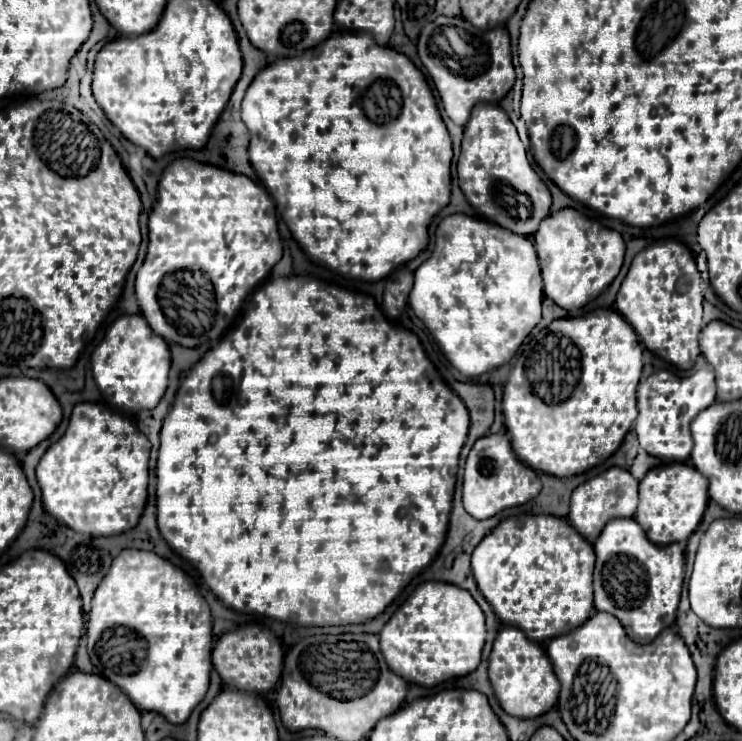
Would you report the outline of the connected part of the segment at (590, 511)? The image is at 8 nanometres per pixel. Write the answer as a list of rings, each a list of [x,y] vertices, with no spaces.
[[[611,467],[609,471],[606,470],[595,479],[581,483],[573,491],[571,511],[569,511],[567,519],[577,529],[579,535],[583,535],[589,543],[595,543],[595,539],[599,537],[599,533],[603,531],[607,521],[619,519],[619,517],[633,517],[639,501],[638,486],[639,481],[635,481],[629,471],[625,471],[621,467]]]

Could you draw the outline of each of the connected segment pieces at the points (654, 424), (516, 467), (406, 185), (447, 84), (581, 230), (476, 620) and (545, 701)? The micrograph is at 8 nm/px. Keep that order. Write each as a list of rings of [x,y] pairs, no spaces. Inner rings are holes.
[[[709,363],[708,369],[698,367],[698,371],[691,373],[689,377],[677,377],[666,370],[649,375],[637,387],[639,417],[635,421],[635,431],[641,447],[653,457],[661,457],[661,459],[669,459],[669,461],[687,461],[691,455],[691,449],[693,449],[693,437],[689,431],[689,423],[697,417],[699,411],[707,409],[713,403],[715,403],[715,369],[711,367],[711,363]]]
[[[505,433],[485,435],[475,441],[467,457],[465,475],[463,475],[463,505],[471,517],[489,519],[503,509],[517,507],[535,499],[539,491],[541,491],[541,481],[537,473],[515,457],[511,441]]]
[[[347,32],[347,33],[342,33],[342,34],[333,34],[333,35],[331,35],[331,36],[330,36],[330,37],[329,37],[329,39],[326,39],[326,40],[325,40],[325,41],[323,41],[323,43],[321,43],[321,44],[319,44],[319,45],[318,45],[318,46],[317,46],[317,51],[315,51],[315,49],[308,49],[308,50],[305,50],[305,51],[306,51],[306,52],[304,52],[304,53],[302,53],[302,54],[301,54],[301,55],[299,55],[299,57],[287,57],[287,58],[281,58],[281,59],[278,59],[278,60],[276,60],[276,61],[275,61],[275,62],[273,62],[273,63],[271,63],[271,65],[267,65],[267,67],[265,67],[265,69],[263,69],[263,71],[261,71],[261,73],[259,73],[259,75],[257,75],[257,77],[255,77],[255,81],[253,81],[253,83],[251,83],[251,85],[249,85],[249,89],[247,89],[247,93],[245,93],[245,99],[243,99],[243,107],[241,107],[241,119],[243,119],[243,123],[245,123],[245,125],[247,125],[247,129],[249,129],[249,133],[251,133],[251,145],[249,145],[249,159],[251,159],[251,165],[253,165],[253,169],[255,169],[255,173],[257,173],[257,177],[259,177],[259,179],[261,179],[261,183],[263,183],[263,185],[265,185],[265,189],[267,189],[267,191],[269,191],[269,195],[271,195],[271,197],[273,197],[273,201],[275,201],[275,205],[277,205],[277,211],[279,211],[279,213],[281,213],[281,217],[283,217],[283,221],[285,221],[285,223],[287,223],[287,227],[289,227],[289,231],[291,231],[291,233],[293,233],[293,237],[295,237],[295,239],[297,239],[297,243],[299,243],[299,245],[301,245],[301,247],[303,247],[303,251],[305,251],[305,253],[307,253],[307,255],[309,255],[309,257],[311,257],[311,259],[313,259],[313,261],[321,261],[321,263],[325,263],[325,265],[329,265],[329,267],[331,267],[331,269],[335,269],[335,271],[339,271],[339,273],[343,273],[343,275],[349,275],[349,277],[359,277],[359,279],[363,279],[363,281],[379,281],[379,279],[385,279],[385,277],[387,277],[387,275],[389,275],[389,273],[391,273],[391,271],[393,271],[393,269],[397,269],[397,267],[399,267],[399,265],[405,265],[405,263],[407,263],[407,261],[411,261],[411,259],[415,259],[415,257],[417,257],[417,255],[419,255],[419,251],[423,251],[423,249],[425,249],[425,247],[427,247],[427,244],[428,244],[428,241],[429,241],[429,233],[428,233],[428,228],[429,228],[429,225],[430,225],[430,223],[431,223],[431,221],[432,221],[432,219],[433,219],[433,217],[435,217],[435,215],[437,215],[437,213],[439,213],[439,211],[441,211],[441,209],[443,209],[443,207],[445,207],[445,205],[447,205],[447,203],[449,203],[449,195],[451,195],[451,159],[453,159],[453,149],[451,149],[451,137],[449,137],[449,133],[447,133],[447,127],[445,127],[445,123],[443,123],[443,119],[441,119],[441,115],[439,115],[439,109],[437,109],[437,103],[435,103],[435,97],[433,97],[433,93],[431,93],[431,89],[429,89],[429,85],[427,85],[427,81],[425,81],[425,77],[423,77],[423,73],[421,73],[421,71],[419,71],[419,69],[417,69],[417,67],[415,67],[415,65],[413,65],[413,63],[411,63],[411,61],[409,61],[409,59],[407,59],[407,57],[405,57],[405,55],[403,55],[403,53],[397,53],[397,51],[395,51],[395,49],[393,49],[393,48],[391,48],[391,47],[388,47],[388,46],[381,46],[381,45],[377,45],[377,43],[375,43],[375,41],[373,41],[373,37],[372,37],[372,36],[371,36],[371,35],[369,35],[369,34],[367,34],[367,33],[365,33],[365,32],[355,32],[355,33],[354,33],[354,32]],[[359,101],[361,101],[361,103],[363,103],[363,107],[365,107],[365,113],[367,113],[367,115],[369,115],[369,117],[375,117],[375,115],[377,115],[377,113],[379,113],[379,115],[377,115],[377,119],[373,119],[373,121],[369,121],[369,117],[367,117],[367,115],[365,115],[365,113],[363,113],[363,107],[361,107],[361,103],[359,103]],[[389,111],[397,111],[397,113],[395,113],[395,117],[389,117]]]
[[[497,27],[491,31],[491,59],[487,63],[487,71],[483,75],[477,75],[473,79],[467,79],[463,75],[457,75],[453,73],[449,67],[437,63],[437,65],[431,65],[431,69],[427,69],[437,91],[439,91],[439,97],[441,97],[441,103],[443,103],[443,109],[445,113],[449,115],[449,119],[457,125],[465,125],[469,121],[469,115],[471,115],[471,109],[475,103],[479,101],[489,101],[489,103],[497,103],[499,99],[503,99],[513,83],[515,83],[515,69],[513,69],[513,63],[511,63],[511,49],[509,49],[509,33],[505,27]]]
[[[561,209],[545,217],[533,239],[545,283],[543,291],[565,311],[581,309],[597,299],[601,291],[611,285],[623,265],[623,237],[613,229],[585,219],[575,209]]]
[[[429,581],[419,585],[399,613],[385,623],[379,639],[381,653],[393,673],[409,683],[435,687],[477,669],[485,645],[485,617],[465,589]]]
[[[503,627],[493,643],[489,657],[489,681],[505,713],[521,719],[533,719],[547,713],[559,697],[559,679],[541,645],[529,641],[517,627]]]

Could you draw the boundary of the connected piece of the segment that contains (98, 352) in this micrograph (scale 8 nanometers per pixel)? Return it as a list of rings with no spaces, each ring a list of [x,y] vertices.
[[[141,315],[119,317],[105,335],[105,341],[93,351],[91,369],[109,407],[117,411],[155,409],[167,389],[171,365],[169,345],[155,335]]]

